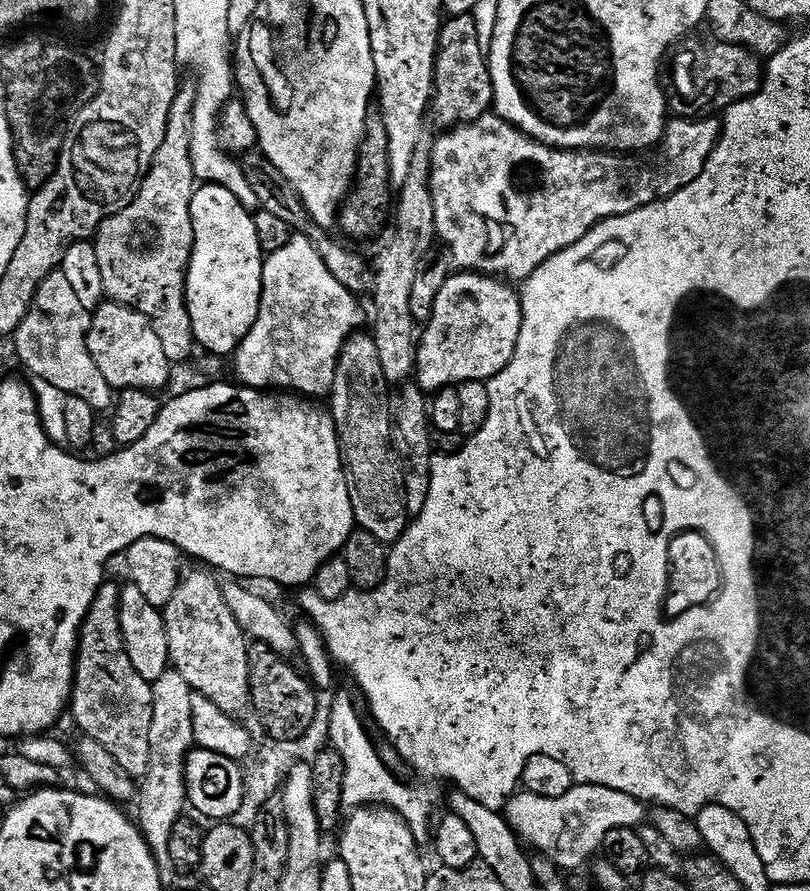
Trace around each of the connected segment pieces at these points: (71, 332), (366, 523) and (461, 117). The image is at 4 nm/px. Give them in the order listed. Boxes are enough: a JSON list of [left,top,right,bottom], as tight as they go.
[[14,271,114,414],[330,334,410,546],[430,14,494,130]]

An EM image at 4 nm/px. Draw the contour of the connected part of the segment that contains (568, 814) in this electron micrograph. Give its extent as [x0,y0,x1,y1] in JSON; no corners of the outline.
[502,784,646,873]

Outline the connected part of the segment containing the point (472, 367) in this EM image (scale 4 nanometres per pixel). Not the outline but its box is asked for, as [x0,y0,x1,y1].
[415,271,521,394]

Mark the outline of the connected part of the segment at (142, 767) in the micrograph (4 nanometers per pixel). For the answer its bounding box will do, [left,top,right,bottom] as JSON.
[70,582,154,778]

